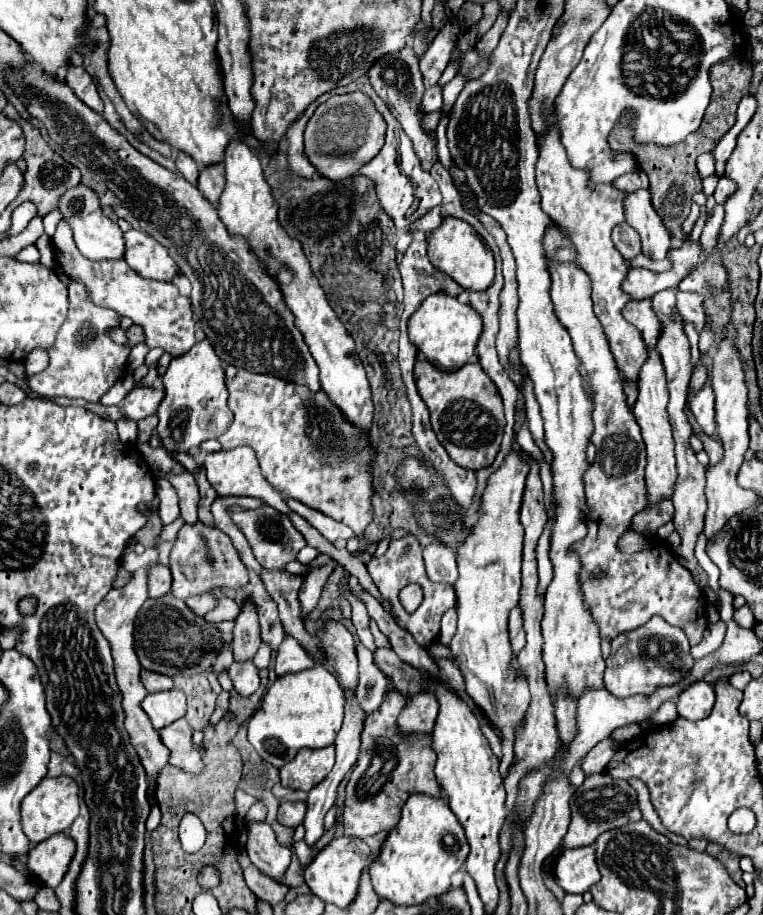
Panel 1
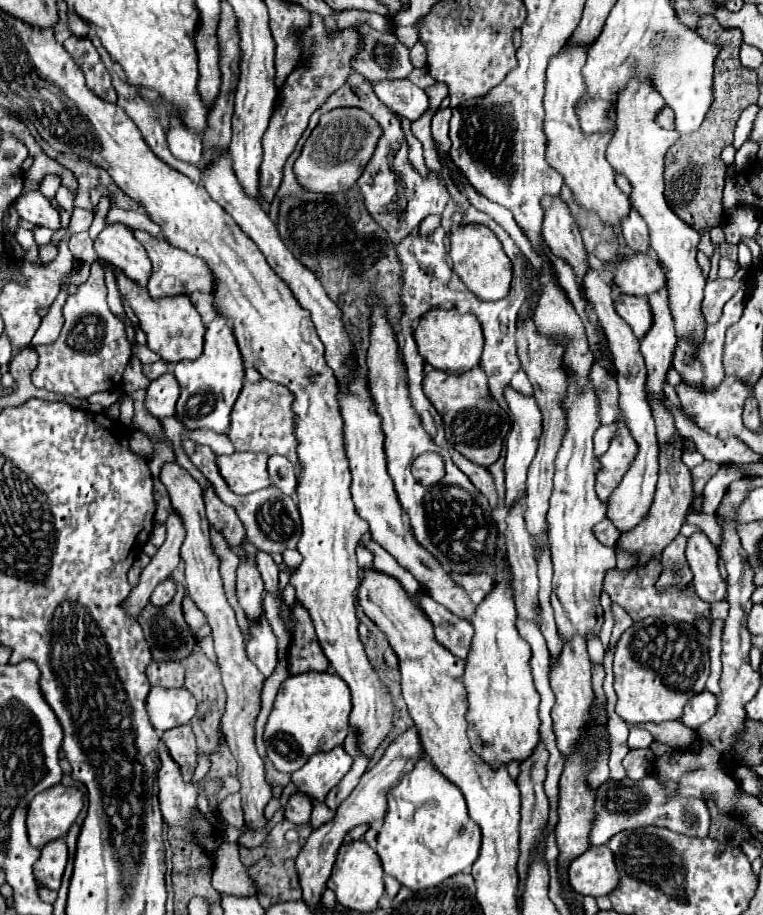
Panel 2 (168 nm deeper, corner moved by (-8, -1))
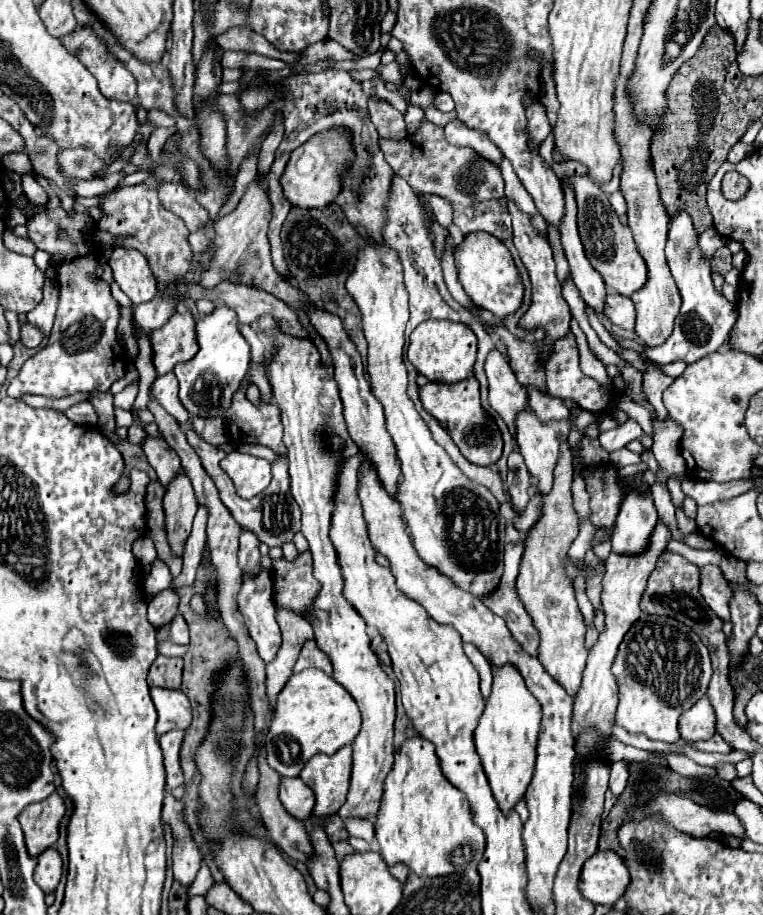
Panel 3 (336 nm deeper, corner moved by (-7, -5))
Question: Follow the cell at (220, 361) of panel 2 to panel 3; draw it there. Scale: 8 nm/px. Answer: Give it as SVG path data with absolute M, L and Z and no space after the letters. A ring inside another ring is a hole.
M216 307L210 315L196 323L196 339L200 351L196 359L176 365L174 373L180 381L180 401L194 417L218 417L220 409L228 409L234 393L242 385L250 367L250 345L236 327L236 313L228 307Z

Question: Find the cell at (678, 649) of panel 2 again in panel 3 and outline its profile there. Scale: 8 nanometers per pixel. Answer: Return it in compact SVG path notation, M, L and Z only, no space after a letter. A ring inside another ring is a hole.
M642 613L642 617L624 635L612 665L612 673L620 689L616 723L630 733L644 733L648 739L674 743L680 739L678 717L684 709L690 709L700 697L706 695L712 665L708 649L692 627L672 617ZM674 639L692 639L688 641L692 657L688 655L686 659L678 661L678 647L672 645Z

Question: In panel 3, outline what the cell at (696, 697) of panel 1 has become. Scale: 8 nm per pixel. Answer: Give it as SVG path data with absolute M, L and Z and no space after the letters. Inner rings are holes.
M702 697L688 711L684 711L684 715L680 715L678 729L684 741L710 739L712 733L716 733L716 715L710 701Z

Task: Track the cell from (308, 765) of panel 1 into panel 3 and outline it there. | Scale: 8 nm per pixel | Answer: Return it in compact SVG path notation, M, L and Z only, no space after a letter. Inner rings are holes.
M350 745L342 747L334 755L314 755L306 763L300 779L308 783L308 787L316 795L314 815L334 815L342 807L350 787L350 769Z

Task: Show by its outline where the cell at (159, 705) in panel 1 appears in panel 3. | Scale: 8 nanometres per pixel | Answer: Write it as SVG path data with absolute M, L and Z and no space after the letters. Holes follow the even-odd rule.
M150 687L150 697L158 711L158 735L164 735L172 729L186 729L192 723L192 705L182 691Z

